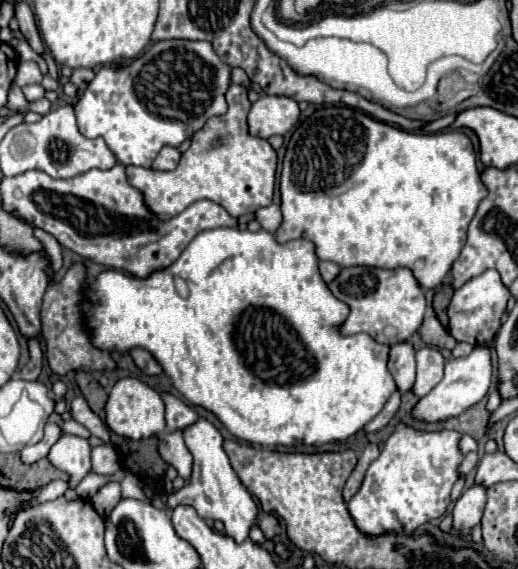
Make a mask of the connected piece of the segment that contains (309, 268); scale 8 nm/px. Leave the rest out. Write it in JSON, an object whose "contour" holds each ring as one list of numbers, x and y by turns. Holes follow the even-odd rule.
{"contour":[[218,227,210,231,202,231,194,237,194,241,182,251,180,259,172,263,170,267,152,273,148,279,136,279,136,277,126,277,118,271,104,271,100,273,94,281,88,281,88,291,86,291,86,301,84,301,84,315,86,323,92,331,92,341,100,349,116,349,116,351,128,351,132,347,144,347,148,349,156,361,160,361,164,373,170,377,174,387,192,403,200,405,208,411,212,411,222,425,232,433,232,436,241,442,258,444,269,449,284,447,284,445,320,445,328,441,344,441,352,437,356,431,360,431,368,421,372,421,382,407,386,405,388,397,392,391,396,391,394,377,390,375,386,361,388,361,388,345,382,345,374,341,368,333,356,333,350,337,342,337,338,333,338,325,348,317,348,305,340,303,326,287,322,281,318,267,318,259,312,247,312,241,308,239,296,239,288,243,276,243,274,235,260,229,256,233,252,231,242,231,236,227],[180,277,188,285,188,295,182,297,176,291,174,279]]}

